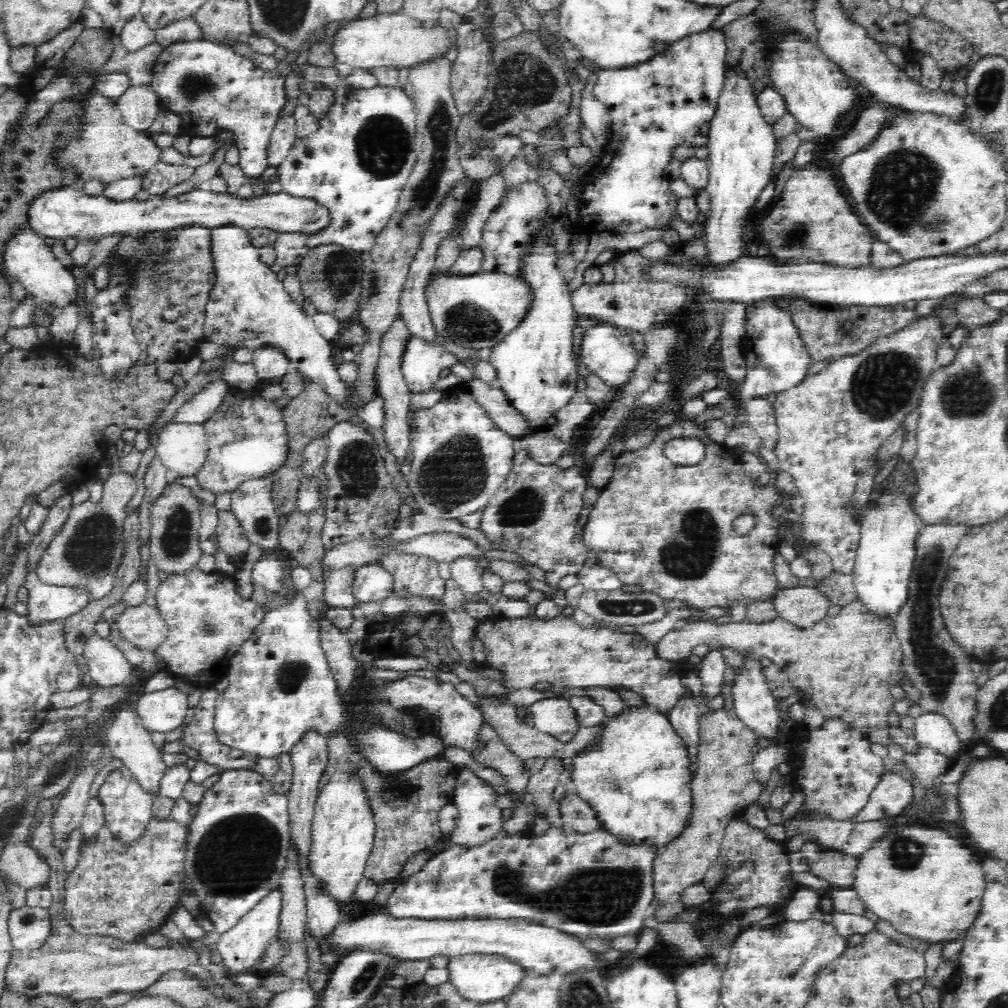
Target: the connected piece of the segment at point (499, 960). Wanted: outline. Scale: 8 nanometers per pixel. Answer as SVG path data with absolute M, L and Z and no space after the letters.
M468 954L468 956L451 958L447 969L449 983L454 986L456 992L464 1000L469 1000L474 1004L486 1004L486 1002L496 1002L503 999L526 975L519 966L511 964L505 958L489 954Z

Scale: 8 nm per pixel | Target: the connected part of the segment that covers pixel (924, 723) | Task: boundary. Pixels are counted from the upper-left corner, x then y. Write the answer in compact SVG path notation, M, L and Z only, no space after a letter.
M922 713L914 719L914 734L918 744L942 754L951 763L962 753L954 729L941 714Z

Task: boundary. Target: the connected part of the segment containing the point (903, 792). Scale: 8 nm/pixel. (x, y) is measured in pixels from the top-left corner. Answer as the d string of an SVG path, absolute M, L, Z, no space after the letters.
M901 772L885 773L863 810L850 822L876 821L890 816L903 816L912 797L913 786Z

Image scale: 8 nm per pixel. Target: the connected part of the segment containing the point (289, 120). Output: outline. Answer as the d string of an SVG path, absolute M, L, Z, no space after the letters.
M293 115L285 116L276 121L266 152L268 166L277 167L286 158L292 143L296 140L295 122L296 119Z

